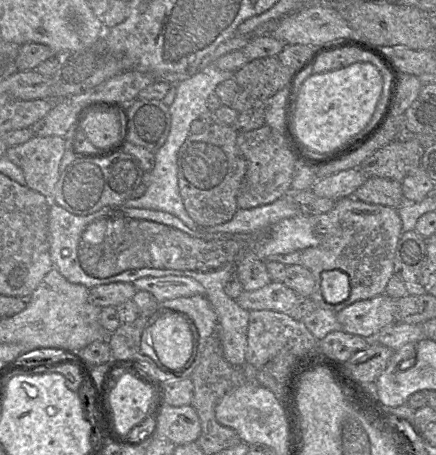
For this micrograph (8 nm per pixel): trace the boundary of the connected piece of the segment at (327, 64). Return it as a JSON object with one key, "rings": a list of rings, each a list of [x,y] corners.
{"rings":[[[355,47],[338,48],[325,52],[318,58],[314,67],[309,67],[299,76],[297,82],[300,82],[301,79],[308,76],[311,72],[336,71],[359,62],[372,64],[379,70],[384,81],[382,102],[385,102],[393,79],[390,68],[383,60],[373,54]]]}

